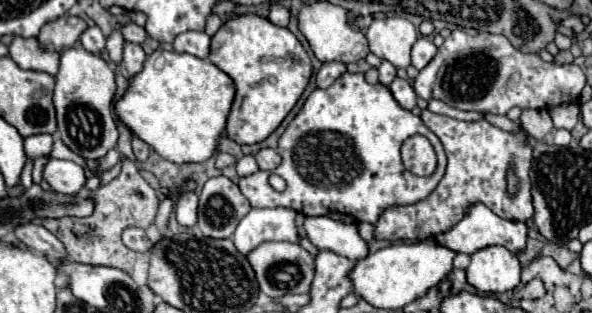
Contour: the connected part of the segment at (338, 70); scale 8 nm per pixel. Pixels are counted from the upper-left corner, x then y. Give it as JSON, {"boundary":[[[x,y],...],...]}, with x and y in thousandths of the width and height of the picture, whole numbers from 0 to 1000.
{"boundary":[[[554,198],[544,204],[544,217],[534,236],[534,275],[537,281],[554,281],[571,243],[578,243],[584,230],[584,211],[578,198]]]}

